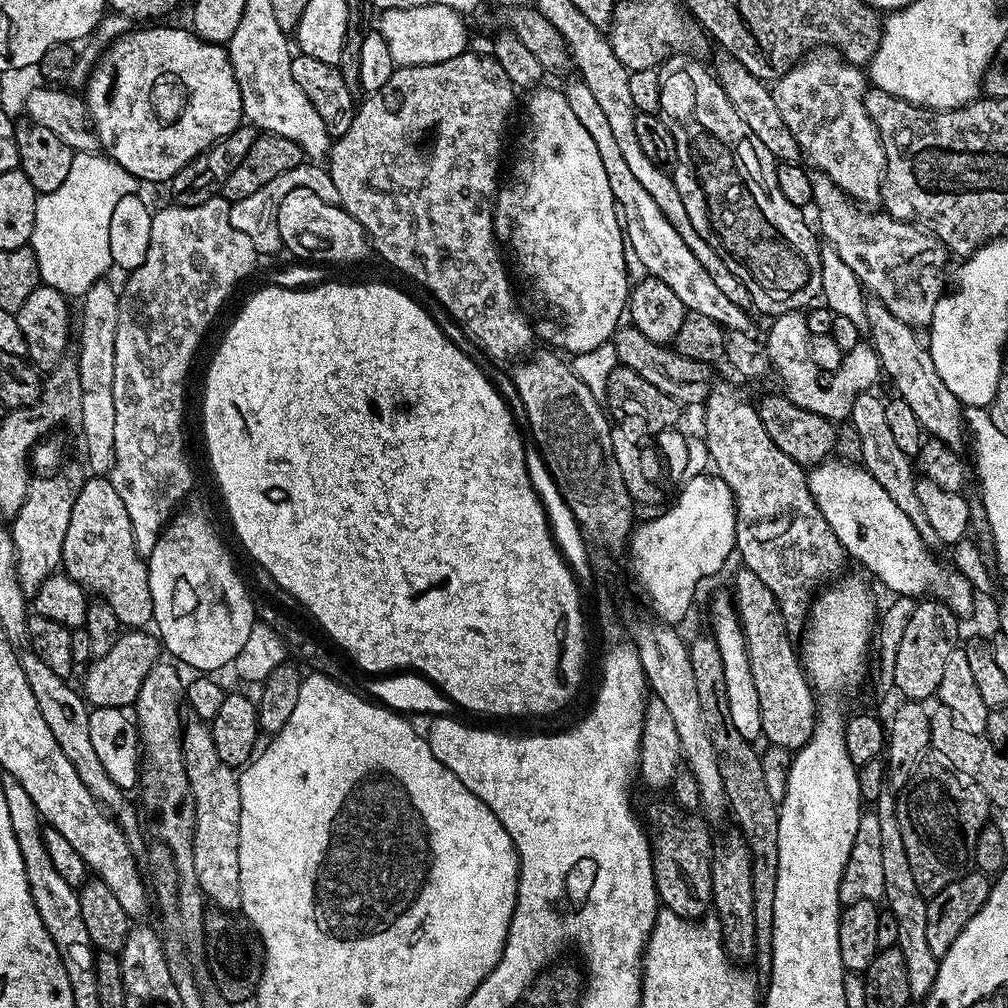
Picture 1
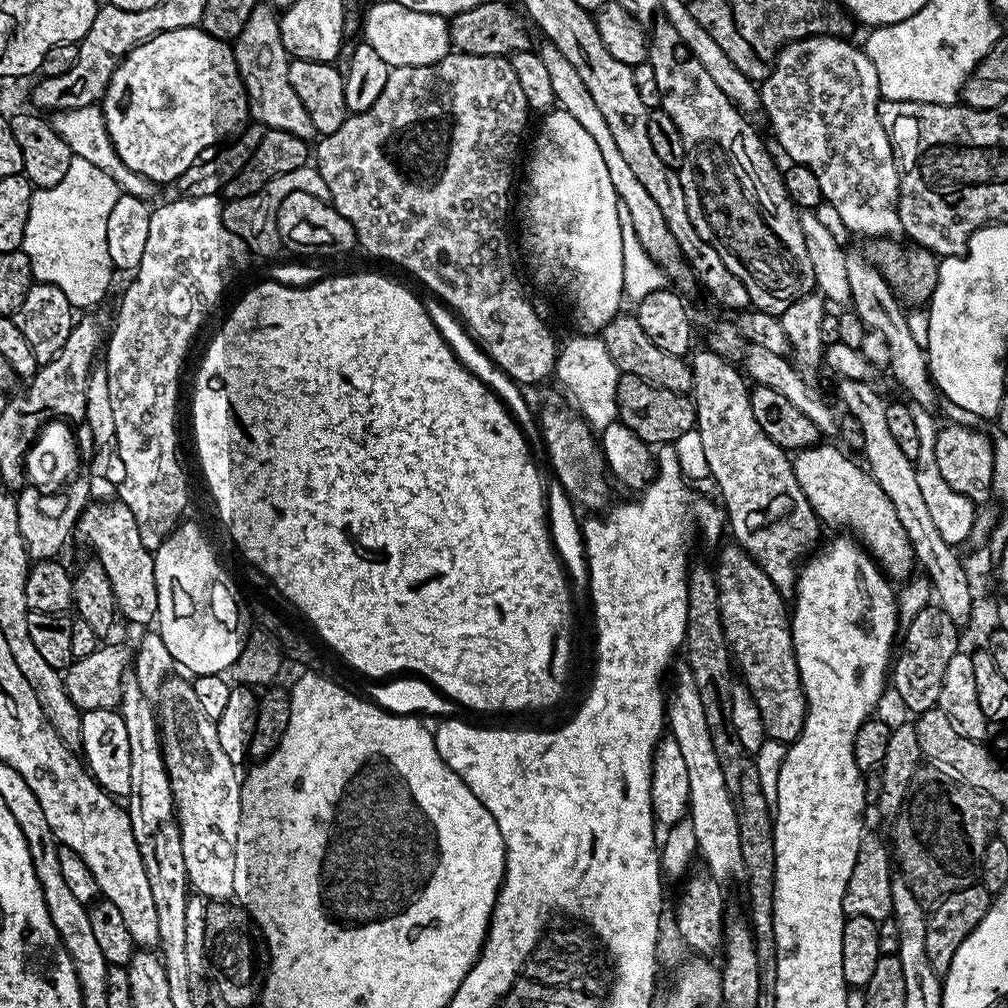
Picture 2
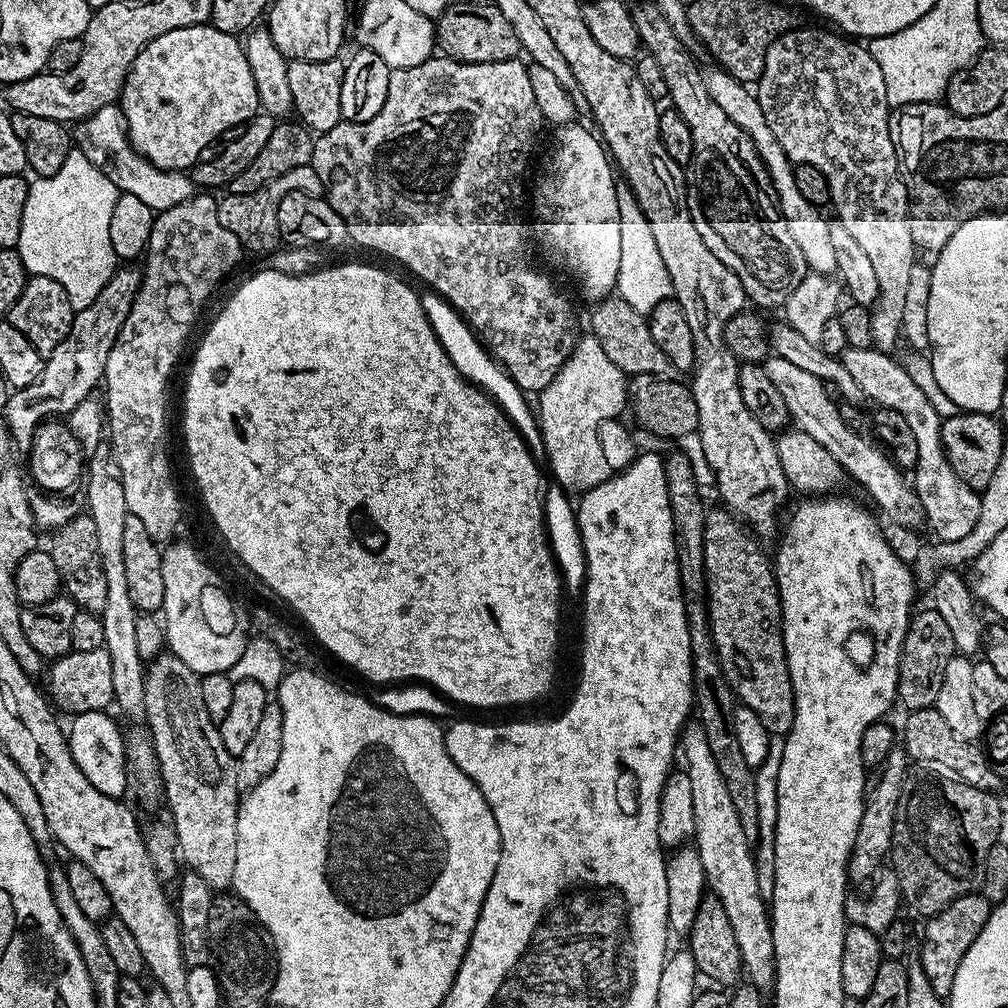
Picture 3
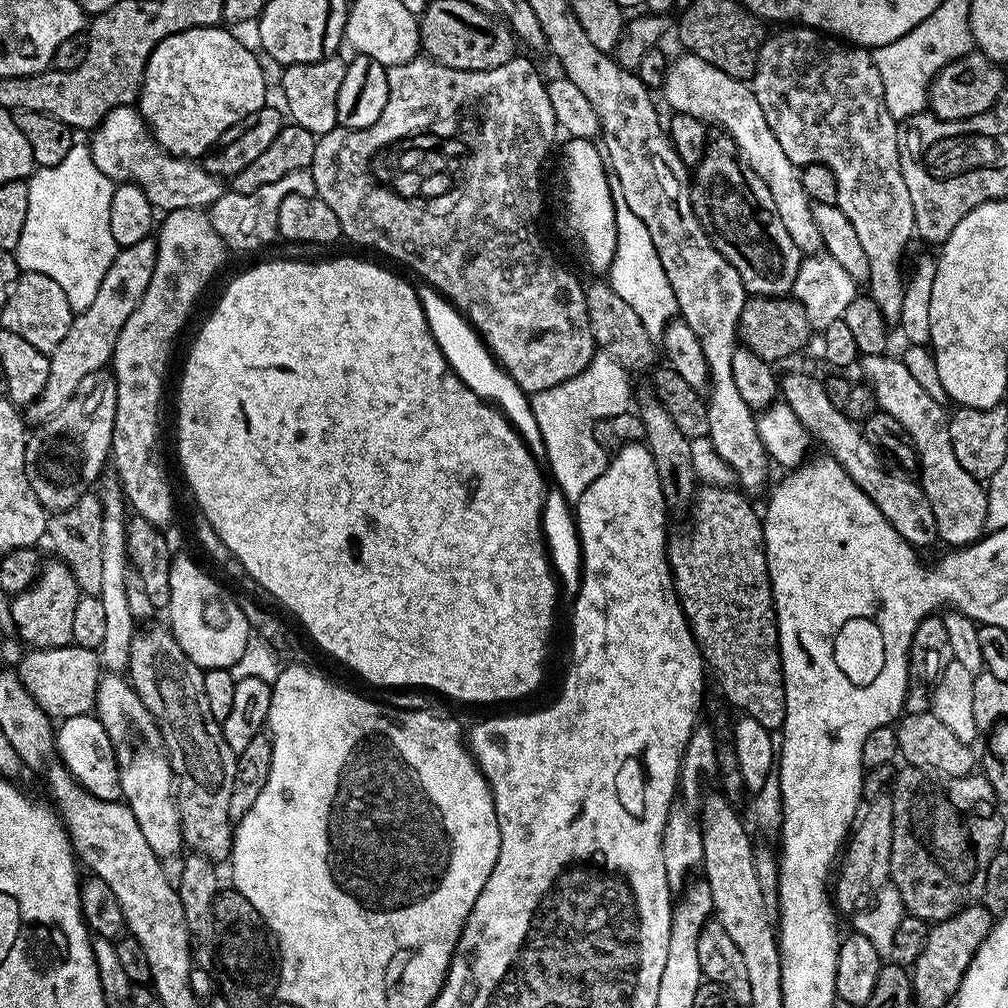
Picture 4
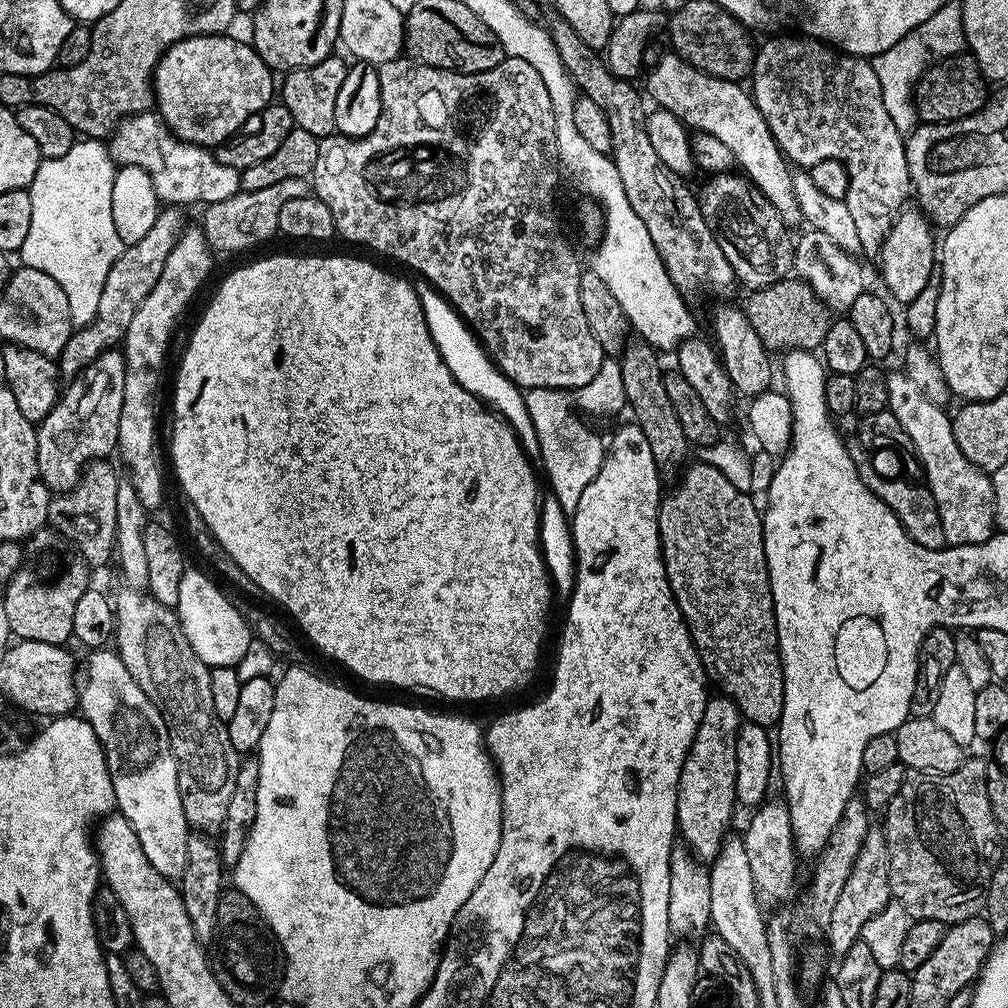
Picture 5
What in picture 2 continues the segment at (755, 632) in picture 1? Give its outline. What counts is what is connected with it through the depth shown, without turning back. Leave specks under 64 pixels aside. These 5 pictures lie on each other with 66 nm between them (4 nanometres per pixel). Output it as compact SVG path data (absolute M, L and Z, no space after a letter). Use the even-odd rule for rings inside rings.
M728 542L728 545L720 552L720 557L717 558L716 564L714 563L714 571L716 573L716 585L718 586L718 594L720 595L720 617L722 618L722 626L724 627L724 633L728 639L728 647L731 651L734 661L735 671L742 679L743 687L750 690L750 694L754 698L754 702L758 702L758 714L762 714L762 726L764 727L764 735L769 741L777 740L781 746L787 746L792 743L793 740L799 738L802 734L802 726L804 725L804 719L806 718L806 698L804 697L804 691L802 690L802 678L798 674L798 662L796 661L796 655L794 654L794 642L792 641L792 621L790 619L790 608L786 603L784 605L785 597L774 586L774 582L770 582L770 578L766 578L766 574L758 566L758 562L754 562L754 558L750 558L750 554L744 548L741 548L739 544L735 542Z

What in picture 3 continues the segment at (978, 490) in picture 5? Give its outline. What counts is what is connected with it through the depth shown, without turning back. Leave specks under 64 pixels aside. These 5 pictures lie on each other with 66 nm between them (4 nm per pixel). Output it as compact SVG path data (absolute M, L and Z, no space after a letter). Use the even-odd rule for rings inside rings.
M876 347L870 348L848 348L842 357L846 370L851 377L858 382L862 388L862 394L869 401L873 400L873 405L898 410L906 422L910 422L910 431L914 434L914 439L918 442L918 462L914 469L914 487L918 498L922 502L924 519L927 527L932 527L932 532L937 541L958 542L958 538L966 538L970 530L974 530L974 522L978 522L978 510L980 509L980 492L975 488L966 486L952 473L952 468L948 464L948 453L944 450L942 442L942 421L939 414L932 406L929 399L922 394L921 387L910 378L904 369L903 363L899 359L895 360L895 355L882 353Z

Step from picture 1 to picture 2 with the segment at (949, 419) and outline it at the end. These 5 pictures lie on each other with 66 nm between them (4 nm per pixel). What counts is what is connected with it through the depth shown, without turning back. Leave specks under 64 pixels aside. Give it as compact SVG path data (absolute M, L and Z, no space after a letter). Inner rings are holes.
M855 252L849 253L846 258L846 274L850 277L850 302L853 311L856 311L869 329L885 336L891 354L889 373L892 372L901 388L914 400L912 402L917 407L933 409L938 400L938 393L929 374L927 353L915 343L908 327L907 313L895 290L890 287L880 269L866 258L865 260Z

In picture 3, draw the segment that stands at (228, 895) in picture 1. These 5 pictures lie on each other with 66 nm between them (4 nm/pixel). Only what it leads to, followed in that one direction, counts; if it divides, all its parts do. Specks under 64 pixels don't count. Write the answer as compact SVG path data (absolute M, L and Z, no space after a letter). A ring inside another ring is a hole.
M164 650L160 652L155 659L147 665L144 673L144 715L148 720L147 731L152 737L152 745L156 747L156 761L160 767L160 783L162 785L162 796L168 799L168 812L170 822L176 831L176 846L179 855L188 863L187 867L198 873L204 882L208 883L213 890L228 890L232 888L232 879L234 878L234 862L238 858L238 814L240 813L240 802L242 793L238 790L238 782L236 781L236 762L230 754L230 750L226 750L226 746L222 746L222 734L220 733L217 721L210 718L209 712L202 699L202 686L200 685L200 676L190 667L186 666L186 662L182 662L182 658L173 656L171 652Z

